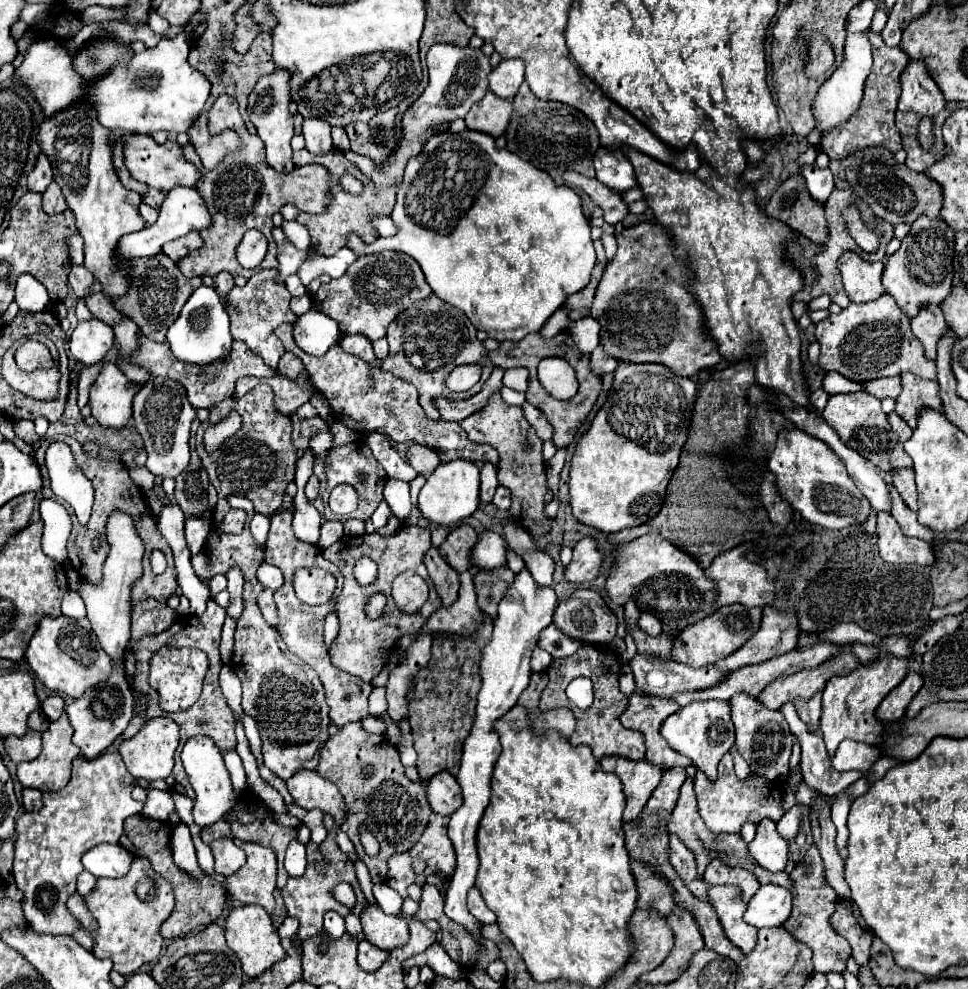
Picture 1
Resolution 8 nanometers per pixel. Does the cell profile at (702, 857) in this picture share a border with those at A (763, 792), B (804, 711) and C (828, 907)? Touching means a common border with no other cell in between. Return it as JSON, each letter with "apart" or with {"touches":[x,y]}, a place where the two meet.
{"A":{"touches":[704,820]},"B":"apart","C":{"touches":[791,882]}}

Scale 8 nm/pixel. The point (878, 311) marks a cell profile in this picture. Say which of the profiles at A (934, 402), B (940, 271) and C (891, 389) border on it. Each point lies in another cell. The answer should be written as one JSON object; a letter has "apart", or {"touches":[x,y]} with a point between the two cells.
{"A":{"touches":[917,376]},"B":{"touches":[896,303]},"C":{"touches":[882,377]}}

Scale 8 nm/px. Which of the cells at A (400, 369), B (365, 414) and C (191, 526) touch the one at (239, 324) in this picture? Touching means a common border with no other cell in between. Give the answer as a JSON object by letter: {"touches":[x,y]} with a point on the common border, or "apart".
{"A":"apart","B":{"touches":[278,336]},"C":"apart"}

